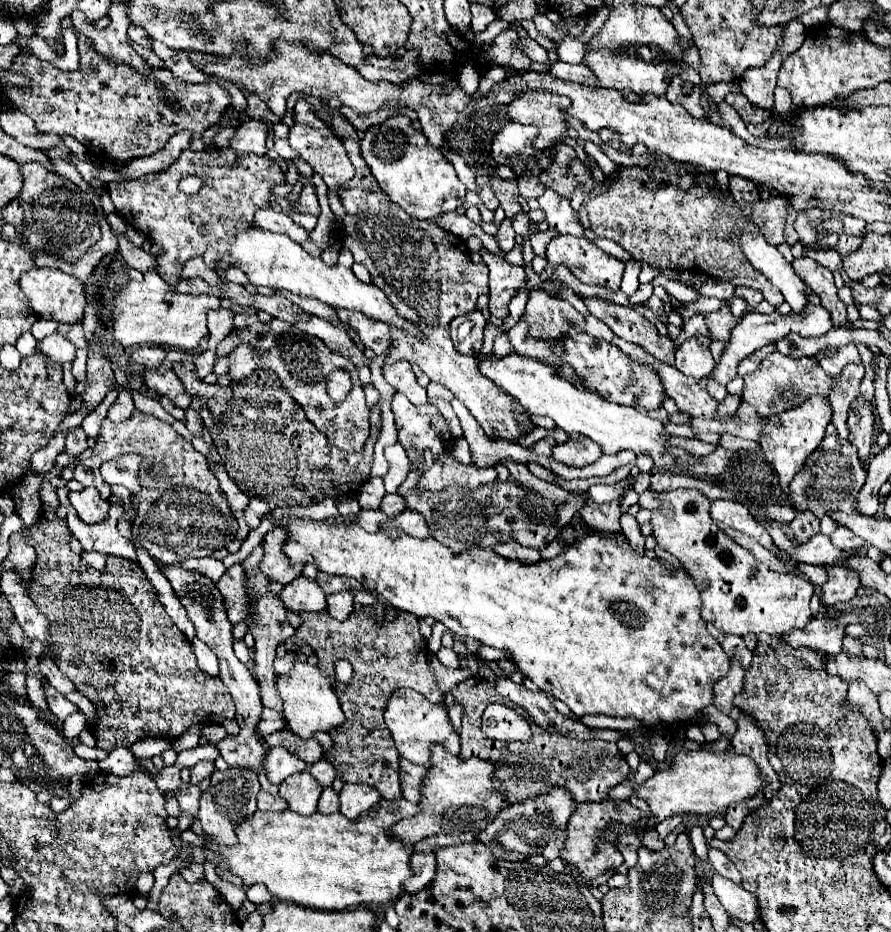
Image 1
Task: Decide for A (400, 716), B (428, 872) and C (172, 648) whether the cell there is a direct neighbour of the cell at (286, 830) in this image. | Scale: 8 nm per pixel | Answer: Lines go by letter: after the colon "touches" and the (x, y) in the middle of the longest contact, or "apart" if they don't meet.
A: apart
B: touches (411, 875)
C: apart

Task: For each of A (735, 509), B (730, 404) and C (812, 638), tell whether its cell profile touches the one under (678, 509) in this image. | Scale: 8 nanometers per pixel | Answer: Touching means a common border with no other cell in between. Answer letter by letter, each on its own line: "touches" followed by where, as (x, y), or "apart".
A: touches (710, 515)
B: apart
C: touches (798, 628)

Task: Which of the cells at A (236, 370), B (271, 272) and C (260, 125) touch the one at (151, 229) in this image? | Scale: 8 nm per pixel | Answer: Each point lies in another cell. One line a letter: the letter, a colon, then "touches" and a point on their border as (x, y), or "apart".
A: apart
B: touches (235, 236)
C: touches (246, 152)

